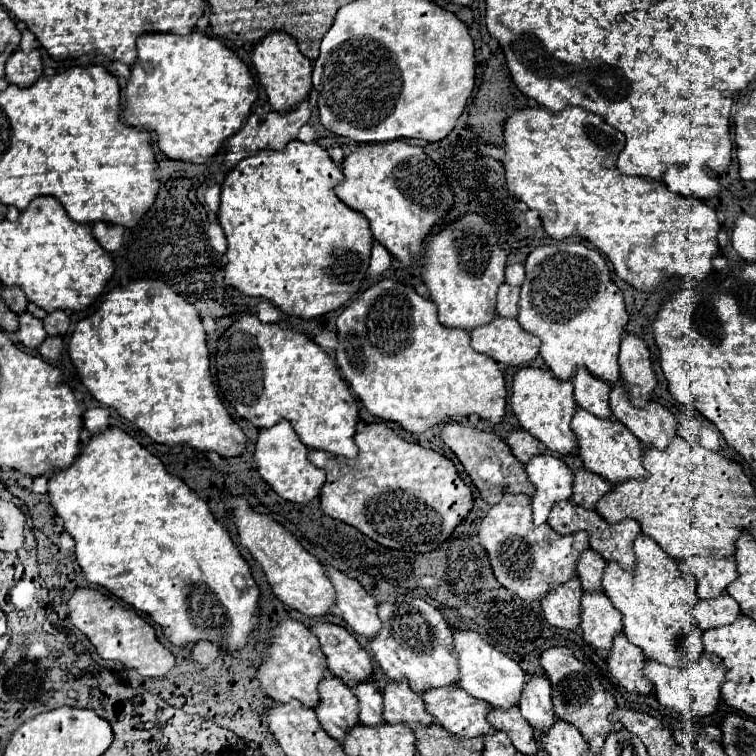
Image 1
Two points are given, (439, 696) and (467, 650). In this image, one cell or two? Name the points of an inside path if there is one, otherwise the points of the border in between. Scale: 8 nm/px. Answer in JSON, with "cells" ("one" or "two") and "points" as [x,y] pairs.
{"cells":"two","points":[[457,683],[462,689],[464,689],[464,691],[467,691],[472,697],[475,697],[476,699],[481,699],[482,701],[487,701],[493,708]]}

